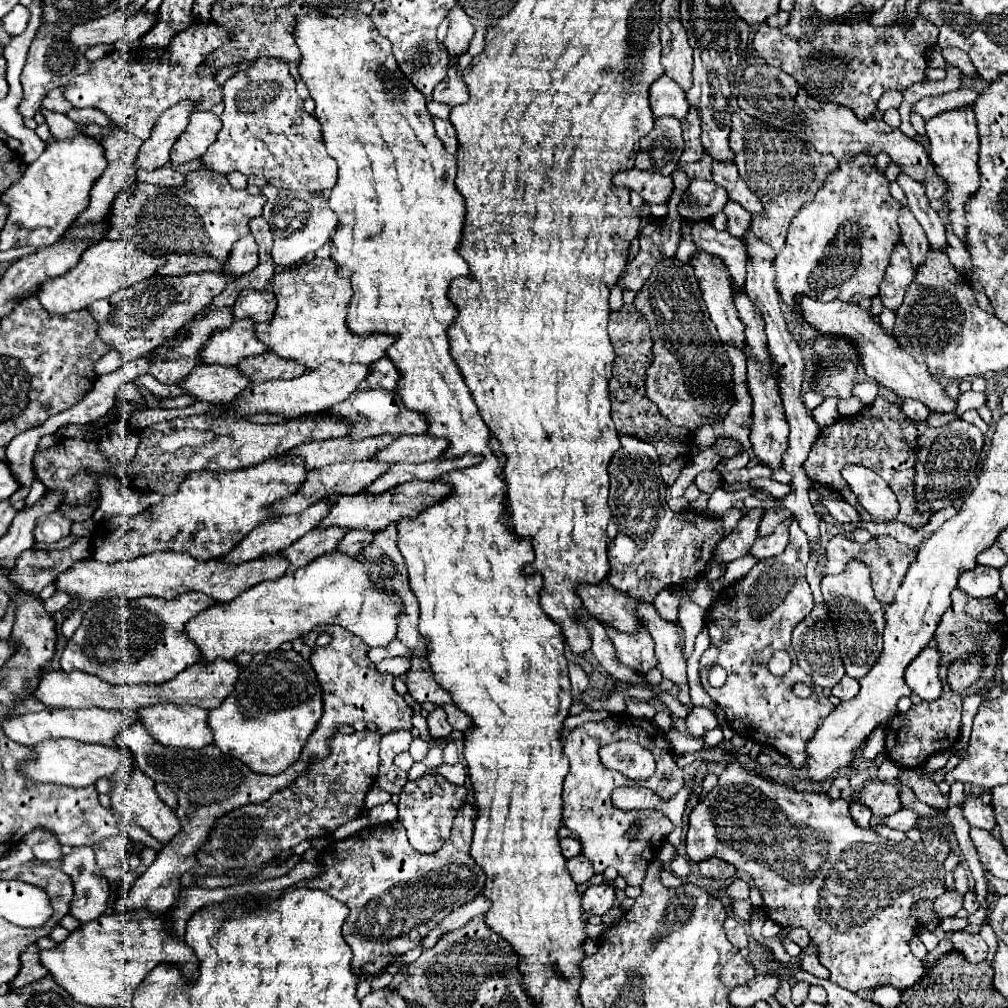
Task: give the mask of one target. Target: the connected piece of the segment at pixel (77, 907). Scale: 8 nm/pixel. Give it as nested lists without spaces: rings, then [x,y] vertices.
[[[74,848],[72,854],[62,856],[60,868],[72,878],[74,896],[70,902],[70,916],[86,924],[104,914],[110,886],[102,876],[92,848]]]

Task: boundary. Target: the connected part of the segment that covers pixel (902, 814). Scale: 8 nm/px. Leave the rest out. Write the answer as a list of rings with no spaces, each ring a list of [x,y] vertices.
[[[898,810],[890,816],[886,816],[880,824],[888,826],[888,828],[894,828],[894,830],[902,830],[902,832],[908,832],[914,828],[914,824],[918,822],[918,814],[912,812],[912,810]]]

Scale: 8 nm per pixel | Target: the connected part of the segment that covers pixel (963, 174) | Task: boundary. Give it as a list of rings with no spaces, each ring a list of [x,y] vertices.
[[[962,106],[956,110],[948,110],[942,114],[936,114],[934,118],[926,120],[926,136],[930,142],[930,158],[936,164],[938,174],[948,182],[948,194],[946,202],[952,208],[952,230],[954,234],[964,242],[966,240],[966,220],[964,220],[964,204],[974,190],[978,190],[980,174],[978,174],[978,130],[976,130],[976,118],[972,106]]]

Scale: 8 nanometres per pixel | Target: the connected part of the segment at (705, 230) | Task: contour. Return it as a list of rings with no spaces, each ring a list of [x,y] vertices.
[[[708,222],[692,224],[692,238],[700,250],[716,254],[726,262],[726,266],[732,274],[734,286],[744,286],[746,266],[748,266],[748,258],[750,258],[744,238],[734,238],[726,230],[718,232]]]

